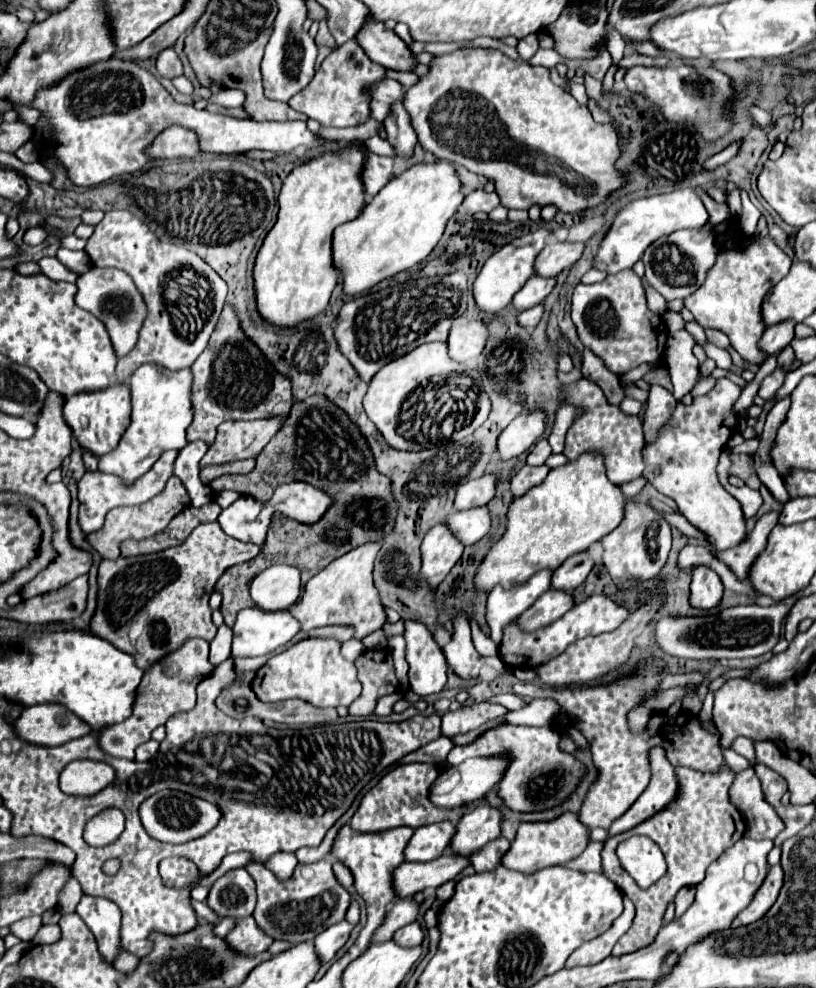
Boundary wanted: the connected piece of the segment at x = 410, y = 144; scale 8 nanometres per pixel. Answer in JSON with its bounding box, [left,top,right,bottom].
[384,102,418,158]

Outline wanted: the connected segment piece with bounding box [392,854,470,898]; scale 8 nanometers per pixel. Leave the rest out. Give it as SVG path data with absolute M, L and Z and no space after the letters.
M442 854L430 862L404 862L392 872L392 886L396 898L410 898L426 888L438 888L448 880L454 880L462 868L470 864L468 858L452 858L452 854Z

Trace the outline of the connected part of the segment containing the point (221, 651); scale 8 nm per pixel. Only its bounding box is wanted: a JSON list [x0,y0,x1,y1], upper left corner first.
[210,624,232,666]

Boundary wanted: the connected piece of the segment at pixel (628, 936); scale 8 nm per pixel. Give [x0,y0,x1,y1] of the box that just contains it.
[602,764,746,956]

